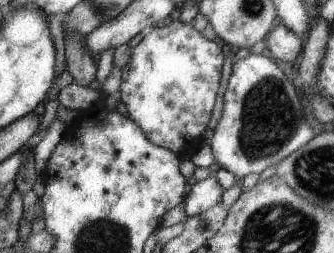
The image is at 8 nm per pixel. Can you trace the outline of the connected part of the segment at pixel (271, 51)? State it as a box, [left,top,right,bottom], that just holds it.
[267,25,304,62]

